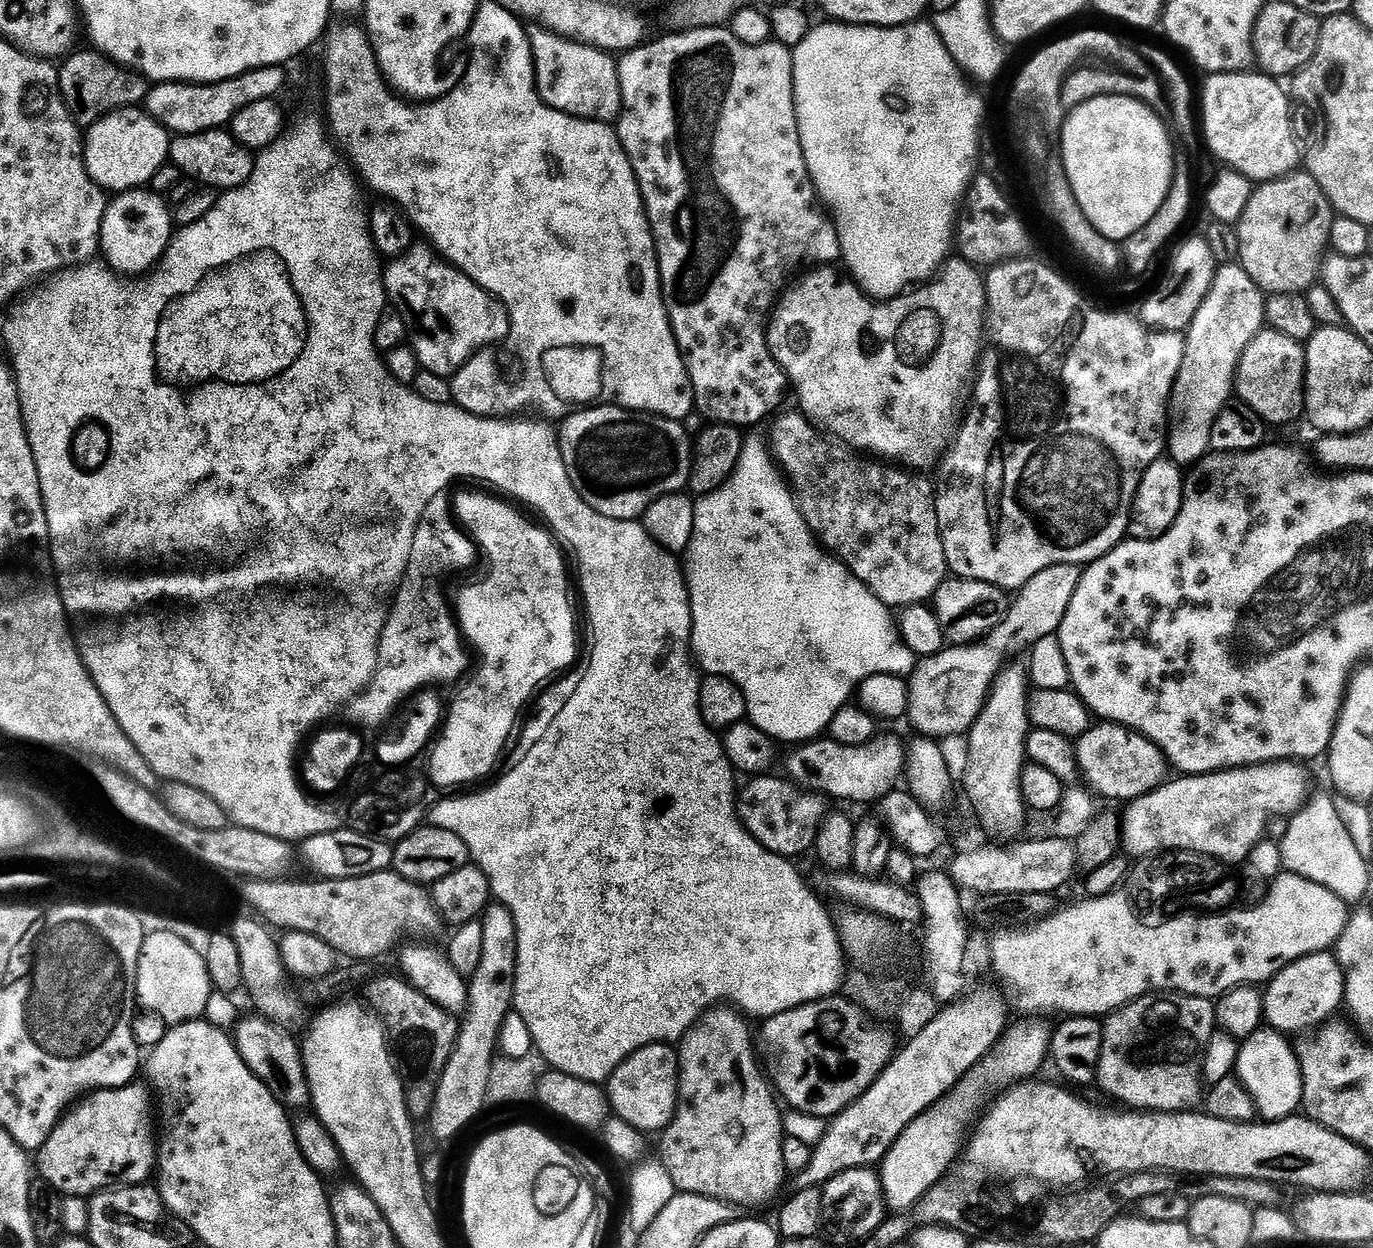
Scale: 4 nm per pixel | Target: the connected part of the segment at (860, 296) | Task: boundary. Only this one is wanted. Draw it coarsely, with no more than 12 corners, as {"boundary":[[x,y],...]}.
{"boundary":[[952,258],[877,302],[832,266],[766,325],[829,437],[935,469],[982,360]]}

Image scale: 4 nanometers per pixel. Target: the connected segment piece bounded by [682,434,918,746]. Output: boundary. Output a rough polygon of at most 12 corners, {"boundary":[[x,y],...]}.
{"boundary":[[767,441],[696,500],[692,654],[799,746],[897,621],[812,535]]}

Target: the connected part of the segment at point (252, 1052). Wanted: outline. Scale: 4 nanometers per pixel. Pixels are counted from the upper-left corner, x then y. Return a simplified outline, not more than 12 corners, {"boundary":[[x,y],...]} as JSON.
{"boundary":[[241,1019],[236,1049],[287,1108],[311,1103],[303,1053],[289,1031]]}

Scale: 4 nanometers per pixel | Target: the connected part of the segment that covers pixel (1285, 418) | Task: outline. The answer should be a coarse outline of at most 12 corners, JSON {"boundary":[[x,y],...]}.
{"boundary":[[1262,330],[1246,346],[1235,395],[1264,423],[1304,411],[1305,345]]}

